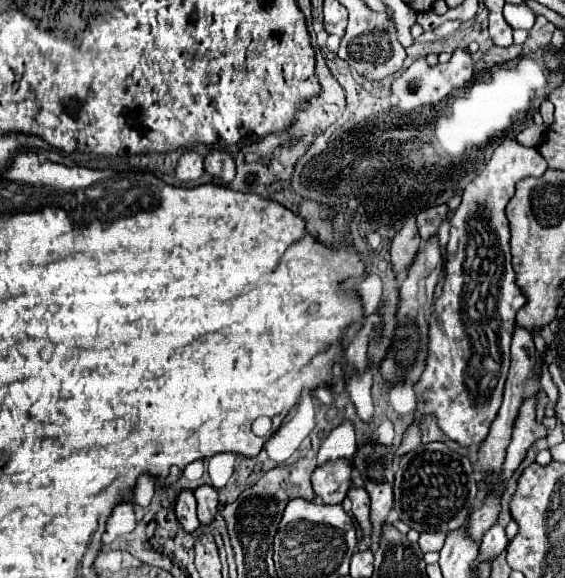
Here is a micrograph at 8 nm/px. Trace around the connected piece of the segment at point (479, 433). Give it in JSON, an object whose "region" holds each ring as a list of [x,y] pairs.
{"region":[[[516,139],[500,143],[484,171],[466,185],[462,203],[450,219],[450,241],[446,247],[446,277],[442,295],[434,301],[428,317],[428,359],[422,377],[416,381],[414,391],[418,397],[418,413],[434,415],[444,435],[466,449],[478,449],[488,437],[490,425],[502,403],[504,383],[510,367],[510,339],[514,333],[516,311],[524,305],[522,291],[514,281],[510,263],[510,223],[506,219],[506,205],[514,195],[514,187],[524,177],[540,177],[548,169],[546,161],[534,147],[524,147]]]}

